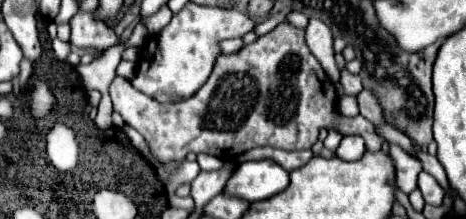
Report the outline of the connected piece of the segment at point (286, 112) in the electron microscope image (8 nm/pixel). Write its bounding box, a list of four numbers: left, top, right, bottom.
[109,22,383,162]

